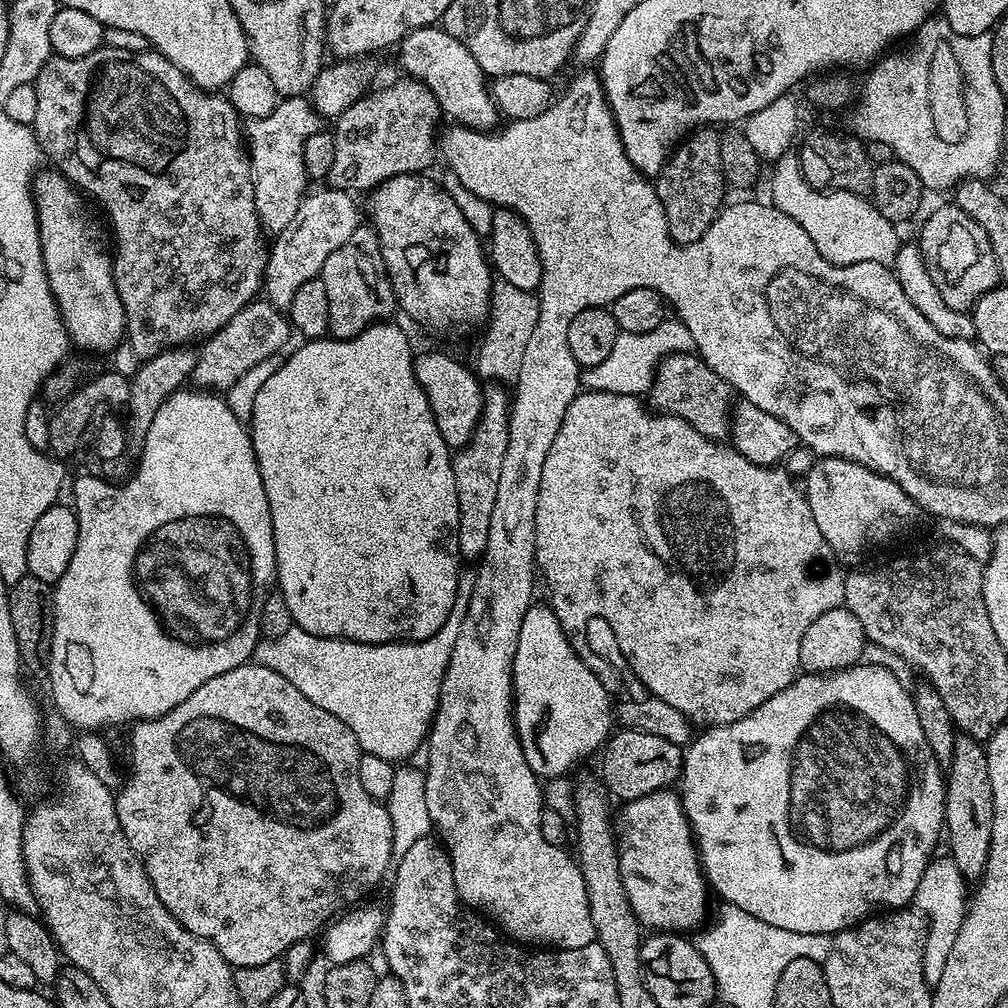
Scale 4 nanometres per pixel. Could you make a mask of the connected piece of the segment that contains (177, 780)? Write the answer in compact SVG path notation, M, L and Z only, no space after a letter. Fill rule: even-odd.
M255 662L226 670L226 674L210 678L210 682L202 682L202 686L198 686L186 702L178 702L174 710L153 720L133 723L130 731L132 769L126 772L126 779L115 793L118 822L126 834L126 842L130 842L143 864L162 906L166 906L190 934L210 941L233 969L279 960L290 946L311 941L316 931L317 935L349 906L363 901L363 896L384 875L389 875L393 863L390 814L381 801L370 798L370 794L362 790L362 782L358 779L360 744L346 722L334 718L334 714L326 714L322 706L314 706L314 702L310 702L302 690L286 682L282 674L274 674L274 670Z

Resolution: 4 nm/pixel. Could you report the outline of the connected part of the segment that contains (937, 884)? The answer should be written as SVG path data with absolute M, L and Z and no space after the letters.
M947 854L940 855L929 860L914 897L915 911L926 917L928 926L928 941L924 944L924 977L929 986L935 986L938 978L942 978L942 966L946 966L946 958L950 958L950 950L954 950L954 938L958 938L958 930L962 930L964 914L970 903L970 884L965 880L962 870L958 870L958 862L954 862Z

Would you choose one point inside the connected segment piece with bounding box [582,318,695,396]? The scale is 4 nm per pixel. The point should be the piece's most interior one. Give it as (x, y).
(628, 369)

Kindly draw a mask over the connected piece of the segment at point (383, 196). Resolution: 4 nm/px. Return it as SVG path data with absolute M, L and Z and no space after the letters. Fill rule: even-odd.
M413 174L411 176L395 176L386 182L382 182L377 188L372 189L368 200L368 212L372 215L371 227L376 230L376 241L380 244L380 256L384 259L384 271L388 274L388 281L392 284L392 293L396 296L396 303L399 311L405 312L412 320L417 320L424 328L429 328L432 332L464 332L467 328L479 329L488 319L489 304L492 298L492 288L494 283L494 269L486 255L486 248L482 245L481 237L476 235L462 210L458 208L458 203L451 196L447 187L439 188L429 177L424 174Z

